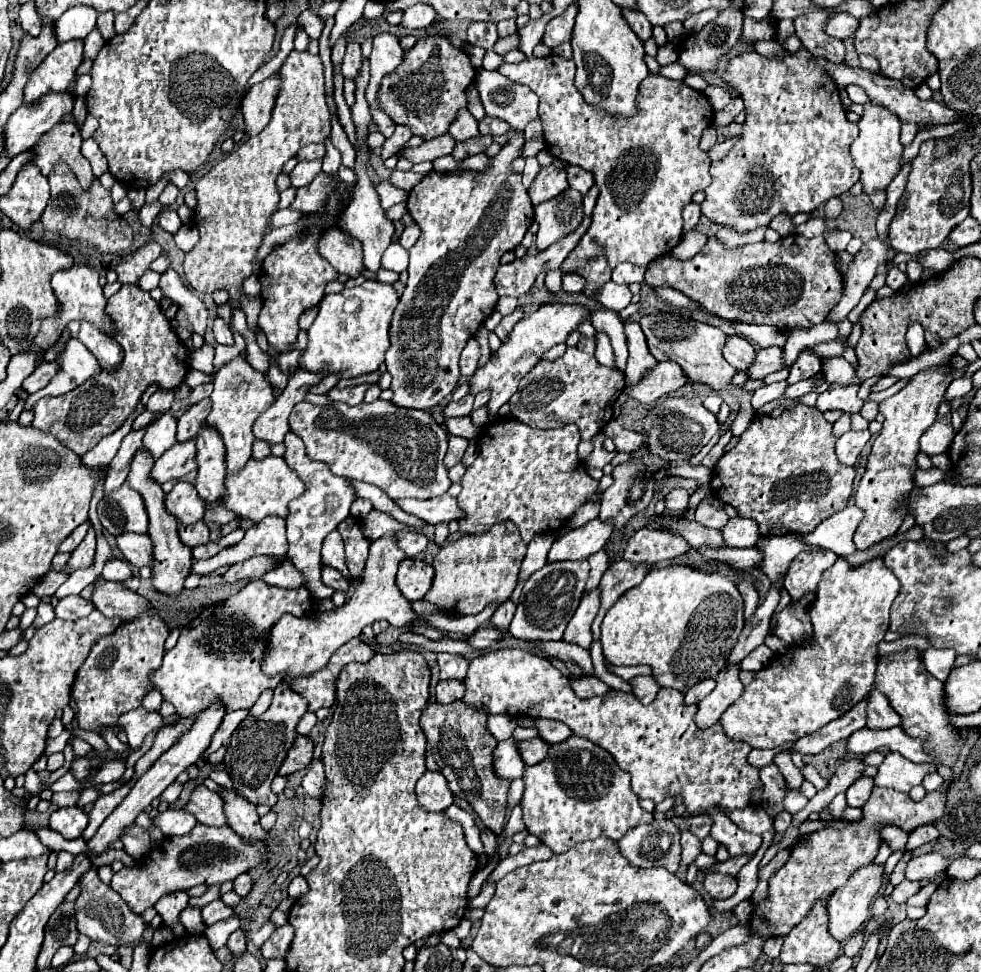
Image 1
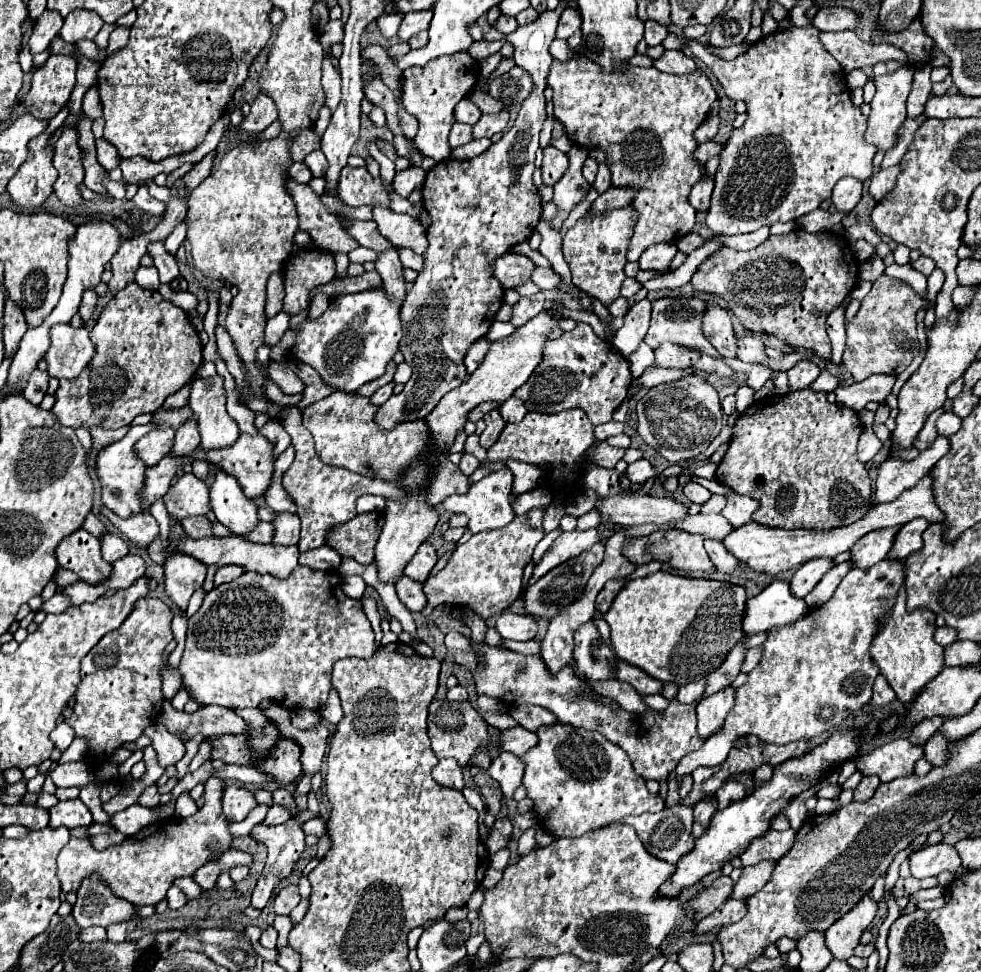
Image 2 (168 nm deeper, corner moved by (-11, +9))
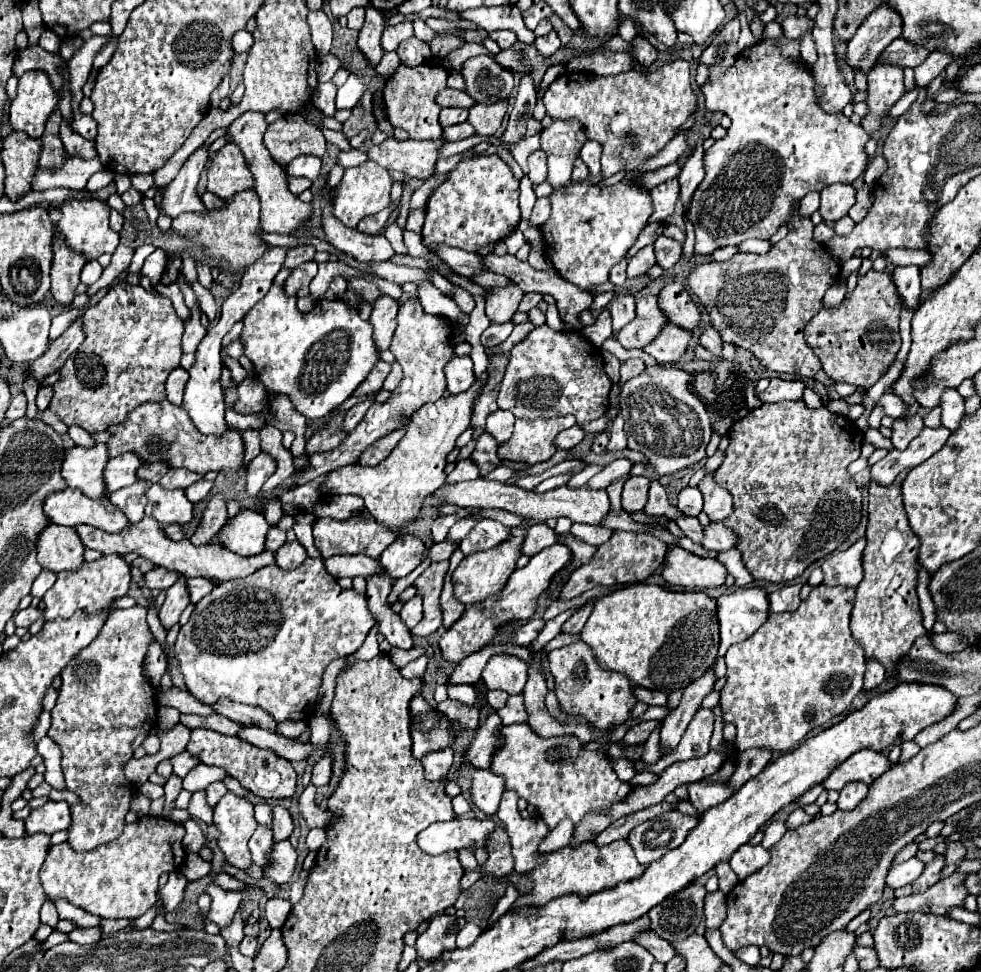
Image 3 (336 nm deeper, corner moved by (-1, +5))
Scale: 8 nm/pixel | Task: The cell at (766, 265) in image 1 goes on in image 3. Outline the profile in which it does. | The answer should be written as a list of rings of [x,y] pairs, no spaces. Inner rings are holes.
[[[794,210],[794,220],[788,224],[788,236],[782,238],[772,246],[772,250],[764,256],[760,254],[736,254],[728,262],[706,262],[694,268],[688,276],[690,290],[700,298],[704,304],[712,326],[720,332],[724,342],[750,350],[768,370],[796,374],[802,378],[812,378],[820,368],[820,360],[814,356],[810,346],[804,342],[804,326],[810,322],[810,316],[822,310],[822,298],[826,290],[836,282],[840,266],[828,254],[828,250],[812,240],[814,224],[810,218],[800,216]]]

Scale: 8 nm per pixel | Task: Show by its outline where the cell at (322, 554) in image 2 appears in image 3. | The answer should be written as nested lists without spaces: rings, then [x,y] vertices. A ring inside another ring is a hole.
[[[286,542],[282,548],[276,550],[276,566],[286,570],[298,568],[306,558],[306,550],[300,542]]]

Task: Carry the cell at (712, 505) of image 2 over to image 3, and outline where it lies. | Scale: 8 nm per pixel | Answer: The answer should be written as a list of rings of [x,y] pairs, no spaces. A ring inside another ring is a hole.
[[[658,480],[650,482],[648,501],[643,511],[649,515],[665,516],[668,519],[674,519],[682,512],[678,508],[670,505],[665,487]]]

